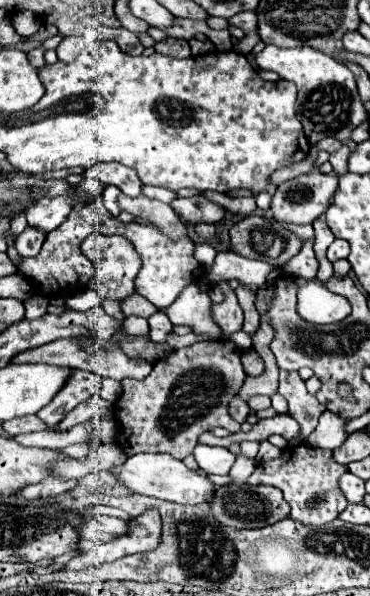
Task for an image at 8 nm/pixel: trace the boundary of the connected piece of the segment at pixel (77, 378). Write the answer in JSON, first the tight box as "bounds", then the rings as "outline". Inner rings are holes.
{"bounds":[38,369,100,427],"outline":[[[74,369],[64,389],[54,397],[50,405],[46,405],[42,411],[38,411],[38,417],[48,425],[54,427],[54,423],[60,423],[68,411],[72,411],[76,405],[86,401],[90,395],[96,395],[100,391],[100,377],[90,371],[78,371]]]}

